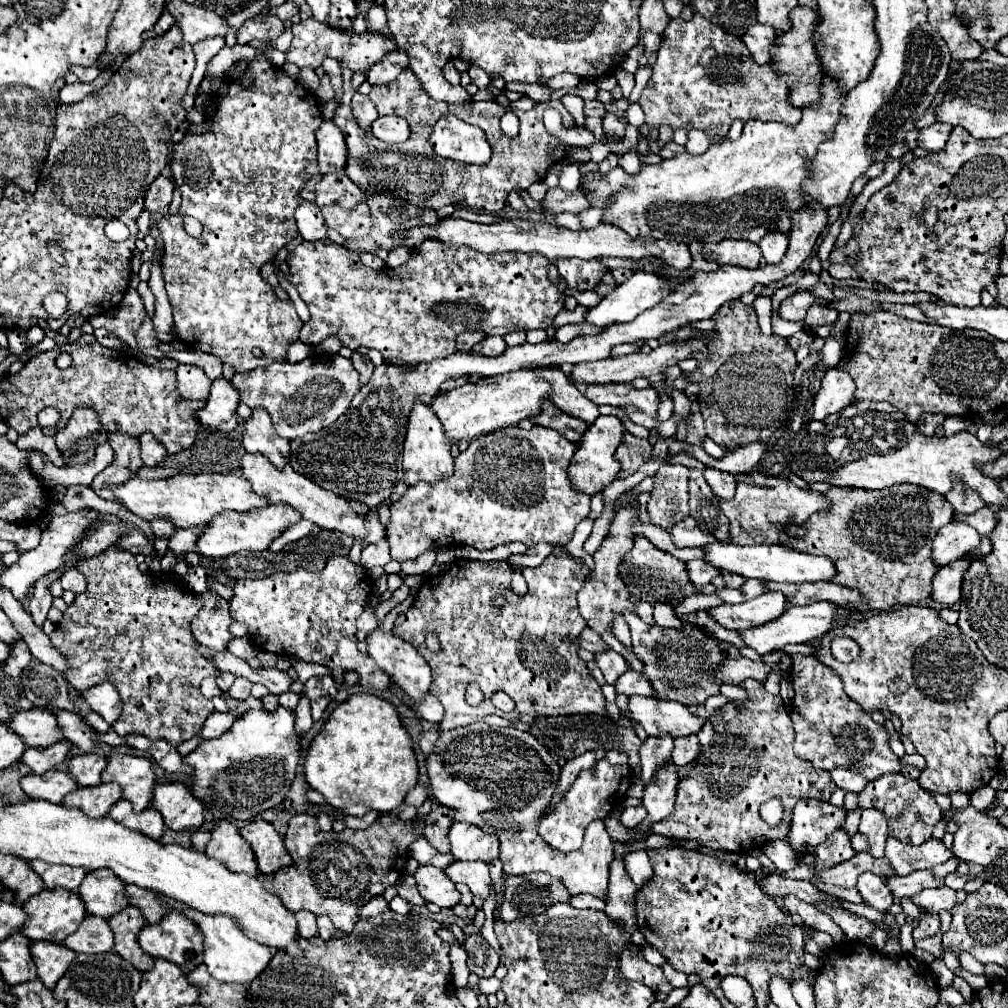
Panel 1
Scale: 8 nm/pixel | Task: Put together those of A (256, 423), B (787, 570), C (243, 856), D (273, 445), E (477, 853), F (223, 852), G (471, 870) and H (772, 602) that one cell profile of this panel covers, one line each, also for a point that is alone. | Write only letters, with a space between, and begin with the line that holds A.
A D
B
C F
E
G
H

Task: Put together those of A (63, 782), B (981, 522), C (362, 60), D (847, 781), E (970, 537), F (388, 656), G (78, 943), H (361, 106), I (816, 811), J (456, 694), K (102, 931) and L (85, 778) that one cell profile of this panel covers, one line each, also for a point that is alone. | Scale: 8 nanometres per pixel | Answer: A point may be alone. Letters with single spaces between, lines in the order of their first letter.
A
B
C
D
E
F
G K
H
I
J
L

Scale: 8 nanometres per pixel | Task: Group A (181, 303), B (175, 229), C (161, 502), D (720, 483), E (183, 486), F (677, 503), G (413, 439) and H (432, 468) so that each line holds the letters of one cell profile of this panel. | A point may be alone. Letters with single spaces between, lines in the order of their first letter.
A B
C E
D
F
G H

